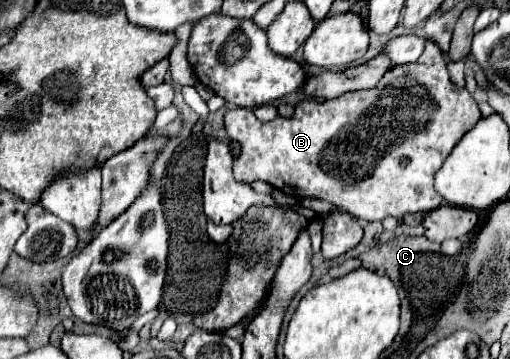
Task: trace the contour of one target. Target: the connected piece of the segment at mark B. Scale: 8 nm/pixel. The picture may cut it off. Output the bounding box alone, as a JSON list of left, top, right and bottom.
[224,40,480,220]

